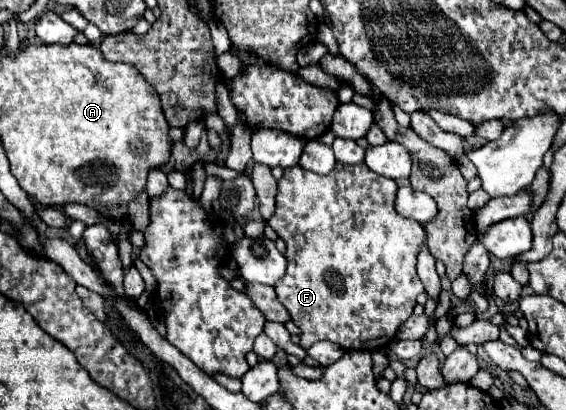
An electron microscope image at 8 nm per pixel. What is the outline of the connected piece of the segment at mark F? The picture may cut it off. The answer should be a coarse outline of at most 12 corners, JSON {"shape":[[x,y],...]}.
{"shape":[[366,163],[278,181],[274,289],[300,345],[386,347],[418,221]]}

